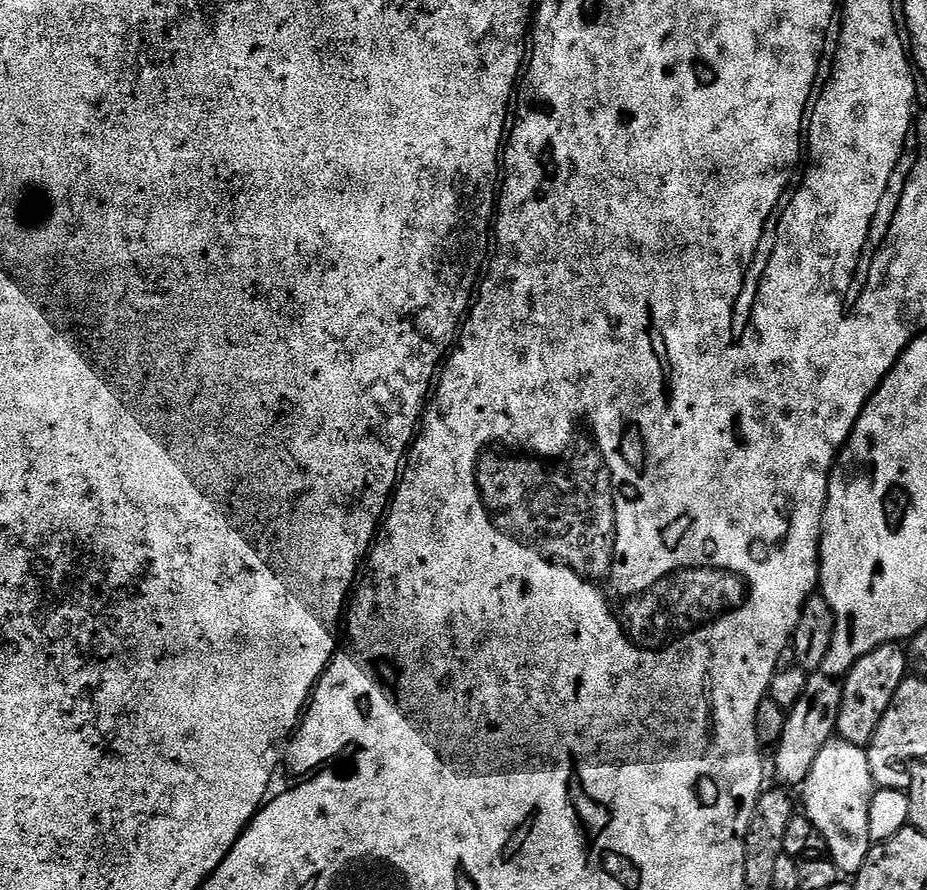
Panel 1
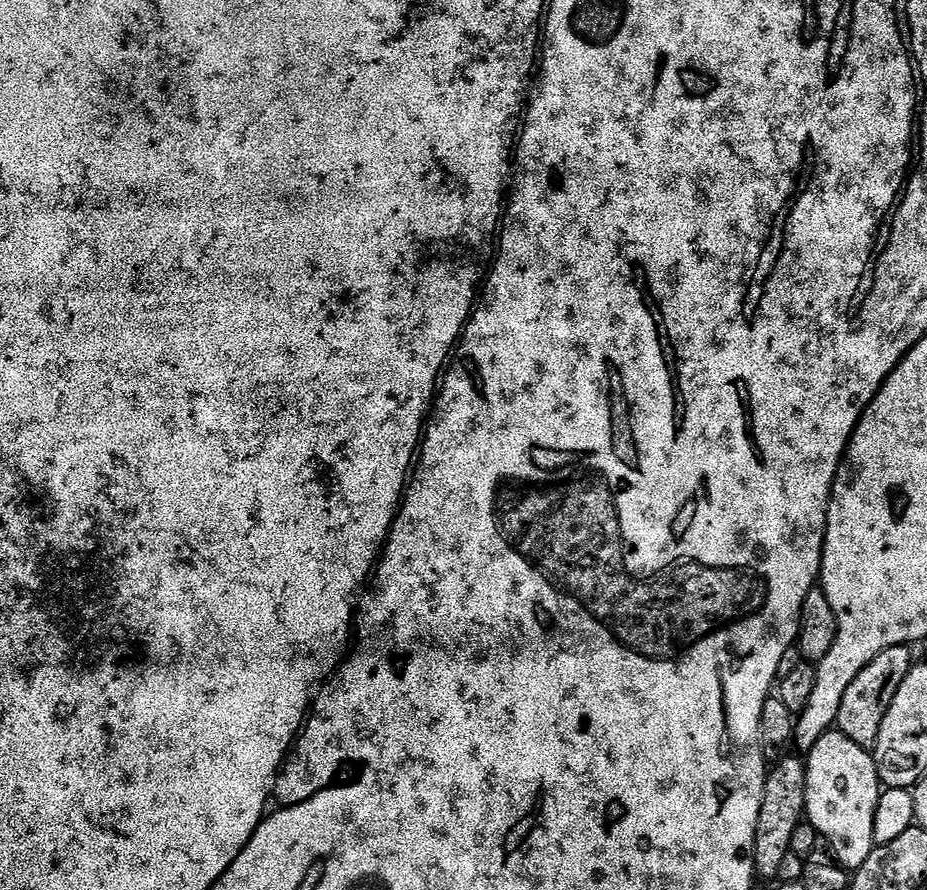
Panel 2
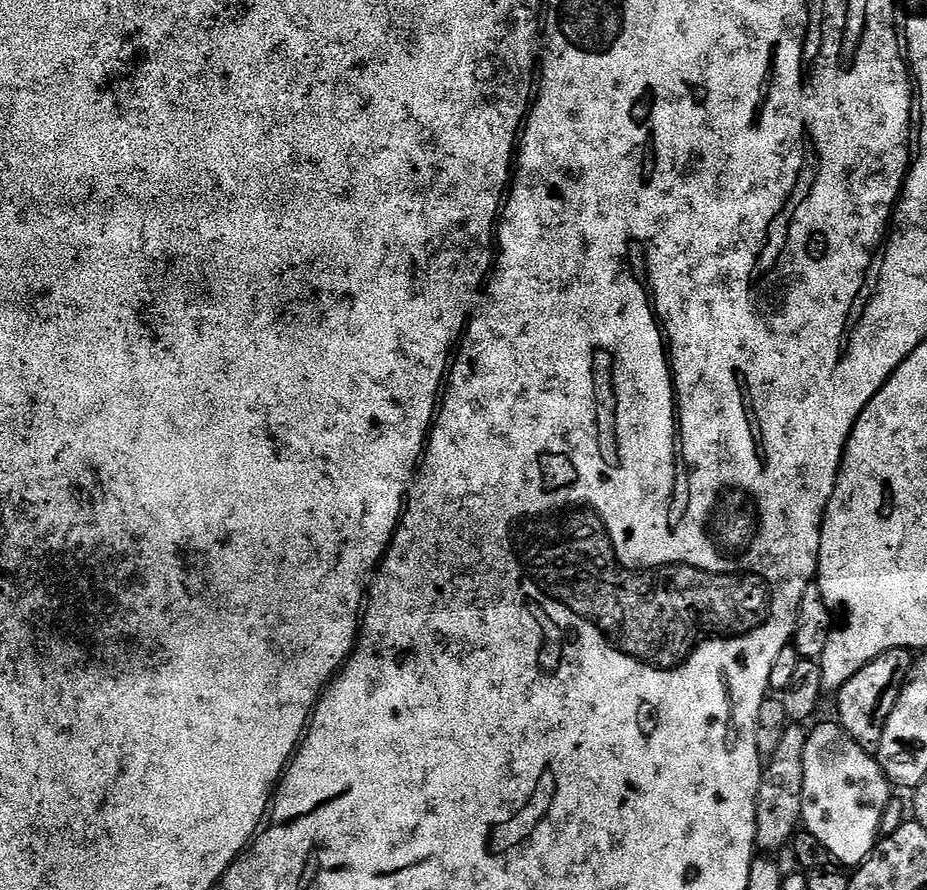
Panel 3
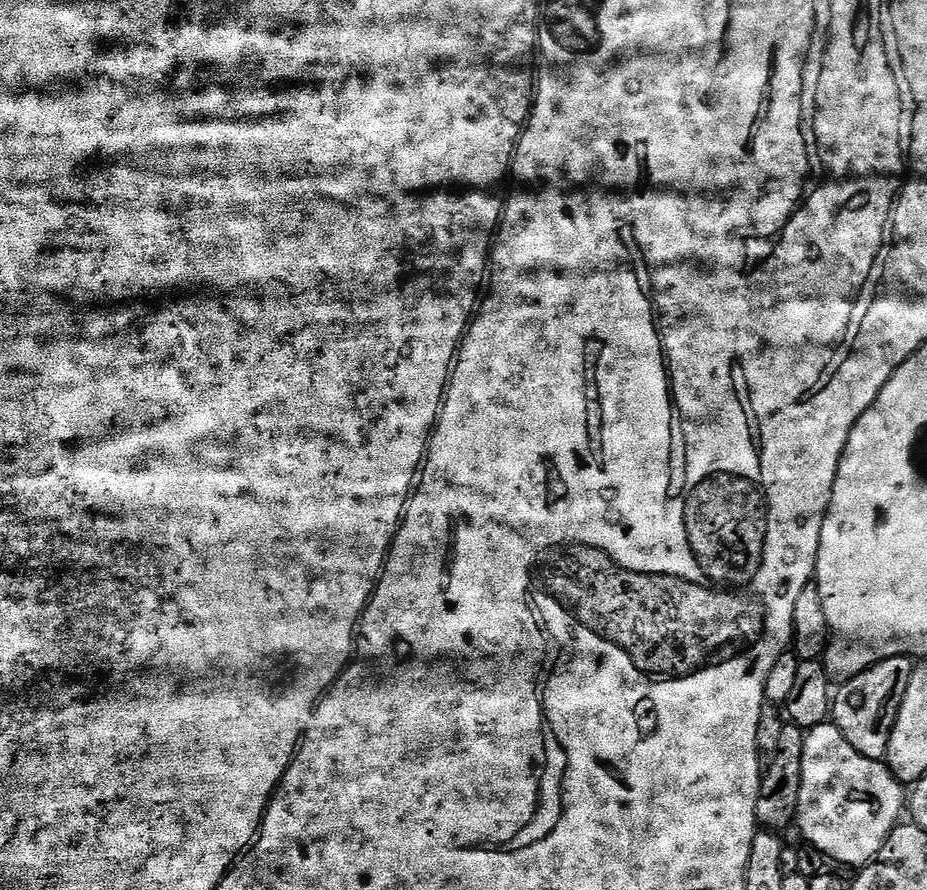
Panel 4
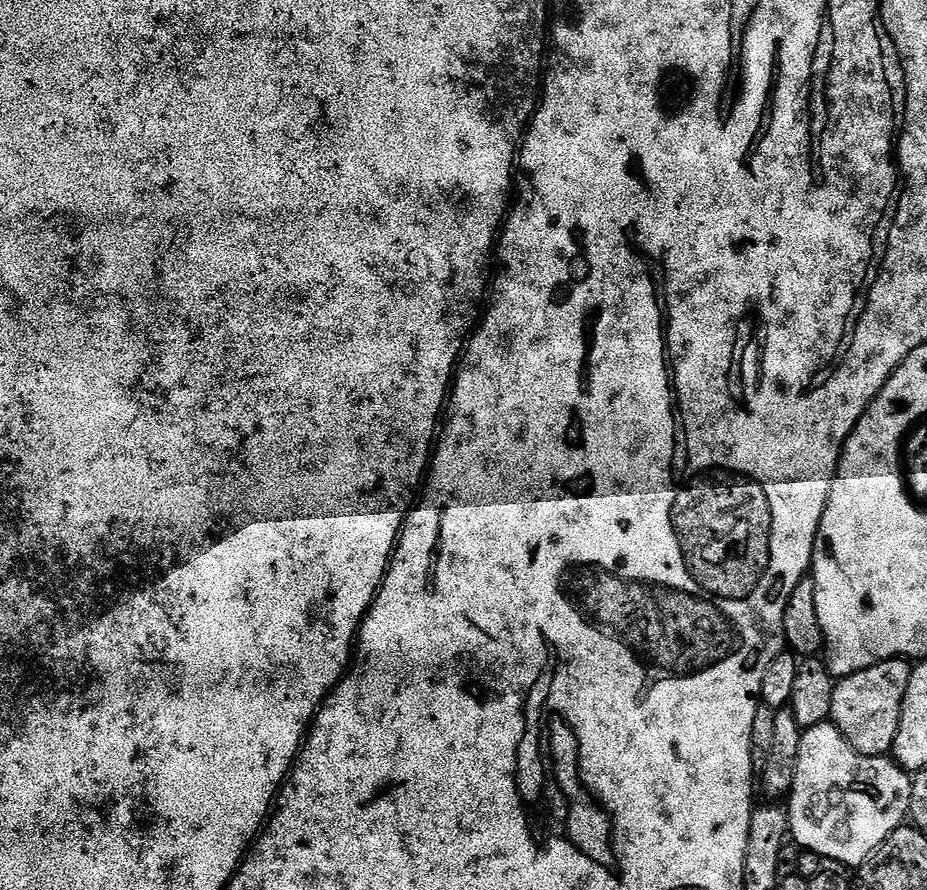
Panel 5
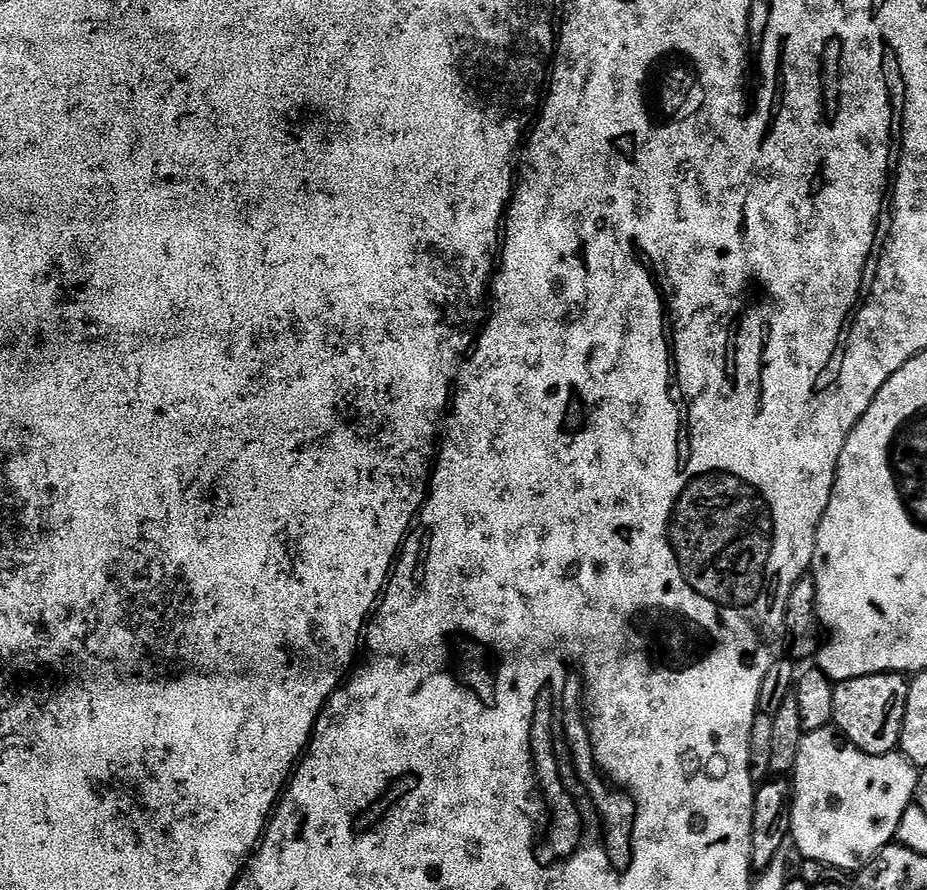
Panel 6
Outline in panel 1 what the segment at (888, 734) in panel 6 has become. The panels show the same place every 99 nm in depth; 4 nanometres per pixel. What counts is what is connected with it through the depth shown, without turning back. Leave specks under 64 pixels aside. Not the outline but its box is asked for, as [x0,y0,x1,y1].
[835,643,908,746]

